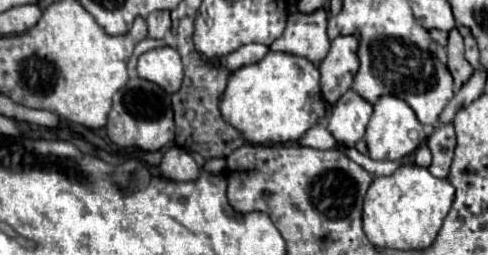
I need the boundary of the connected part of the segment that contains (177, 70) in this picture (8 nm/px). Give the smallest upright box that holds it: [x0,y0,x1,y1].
[137,45,183,93]

